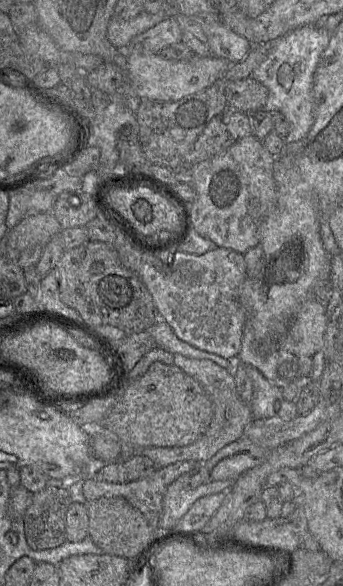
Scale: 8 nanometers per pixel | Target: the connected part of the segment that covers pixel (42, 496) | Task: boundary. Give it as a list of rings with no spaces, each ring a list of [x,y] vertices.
[[[46,486],[33,493],[23,515],[23,534],[36,551],[56,548],[66,541],[65,517],[72,503],[67,488]]]

